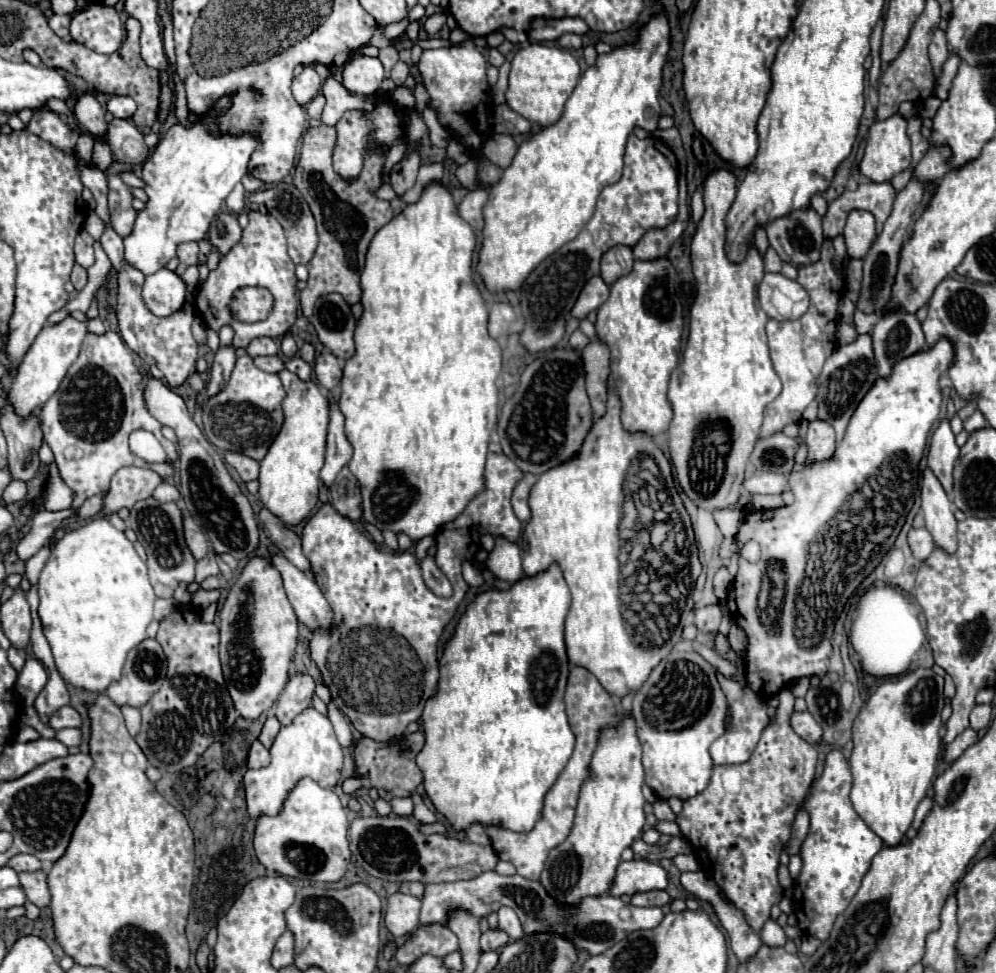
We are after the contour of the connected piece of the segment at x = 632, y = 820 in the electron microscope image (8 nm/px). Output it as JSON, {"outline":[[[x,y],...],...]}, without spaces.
{"outline":[[[625,716],[619,718],[617,728],[605,728],[601,732],[597,750],[591,760],[591,776],[581,786],[581,796],[575,812],[575,824],[571,834],[563,844],[553,848],[549,852],[549,858],[545,862],[545,870],[539,878],[547,894],[559,902],[559,906],[579,906],[579,902],[587,896],[603,896],[609,894],[611,884],[615,880],[617,866],[621,862],[621,852],[631,846],[635,838],[639,838],[643,824],[645,824],[645,798],[641,794],[643,786],[643,764],[641,764],[641,744],[637,740],[637,730],[633,718]]]}

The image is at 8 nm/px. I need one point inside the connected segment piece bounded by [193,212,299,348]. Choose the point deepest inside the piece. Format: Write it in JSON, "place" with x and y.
{"place":[261,259]}

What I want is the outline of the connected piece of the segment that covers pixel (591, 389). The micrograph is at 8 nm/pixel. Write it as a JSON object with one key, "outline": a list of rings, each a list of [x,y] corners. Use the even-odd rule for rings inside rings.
{"outline":[[[593,340],[583,348],[583,364],[587,378],[587,394],[591,400],[591,408],[597,418],[605,414],[607,392],[609,392],[609,350],[603,342]]]}

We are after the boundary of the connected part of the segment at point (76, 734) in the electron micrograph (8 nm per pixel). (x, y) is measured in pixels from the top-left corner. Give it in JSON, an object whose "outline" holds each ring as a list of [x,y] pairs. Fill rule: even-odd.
{"outline":[[[63,728],[57,732],[57,740],[61,740],[65,746],[79,746],[81,744],[81,730],[79,728]]]}

